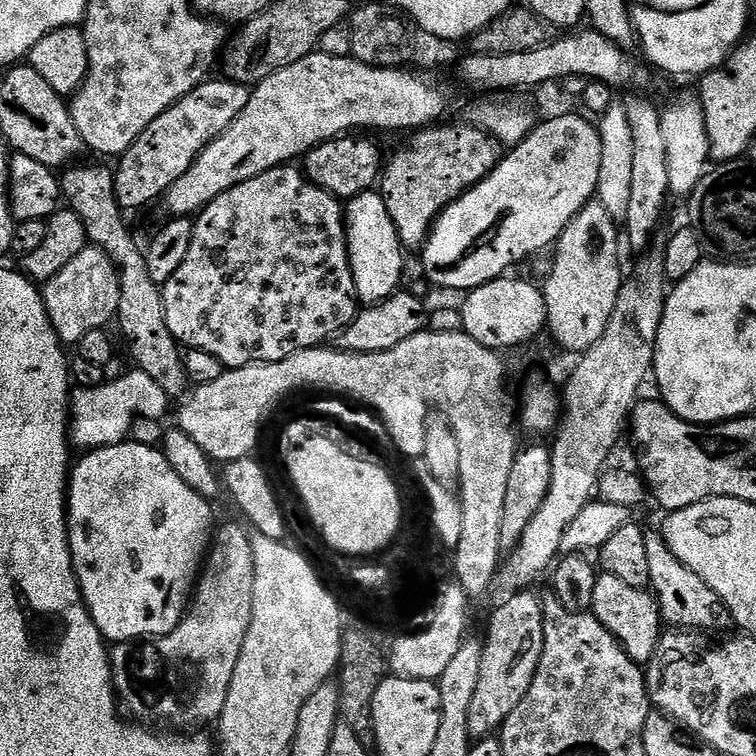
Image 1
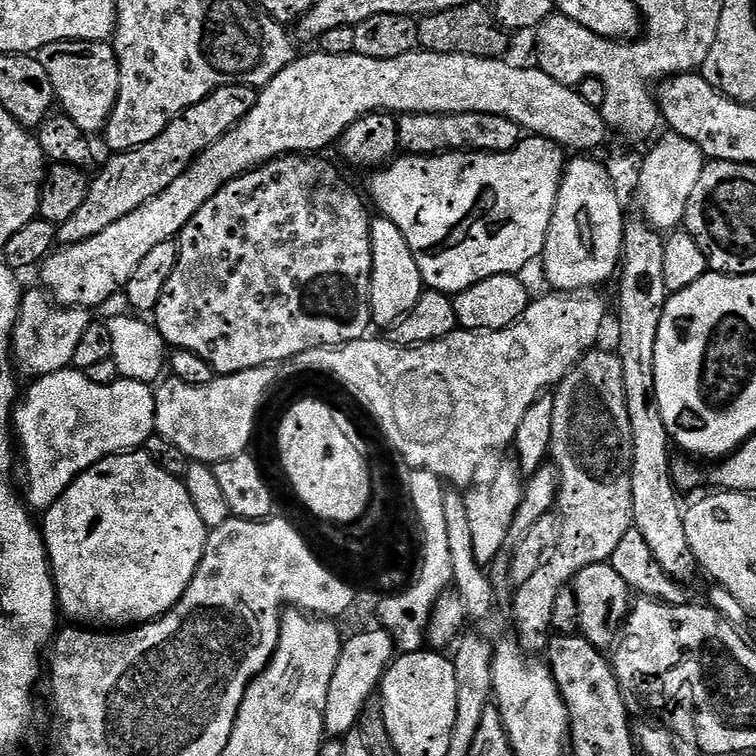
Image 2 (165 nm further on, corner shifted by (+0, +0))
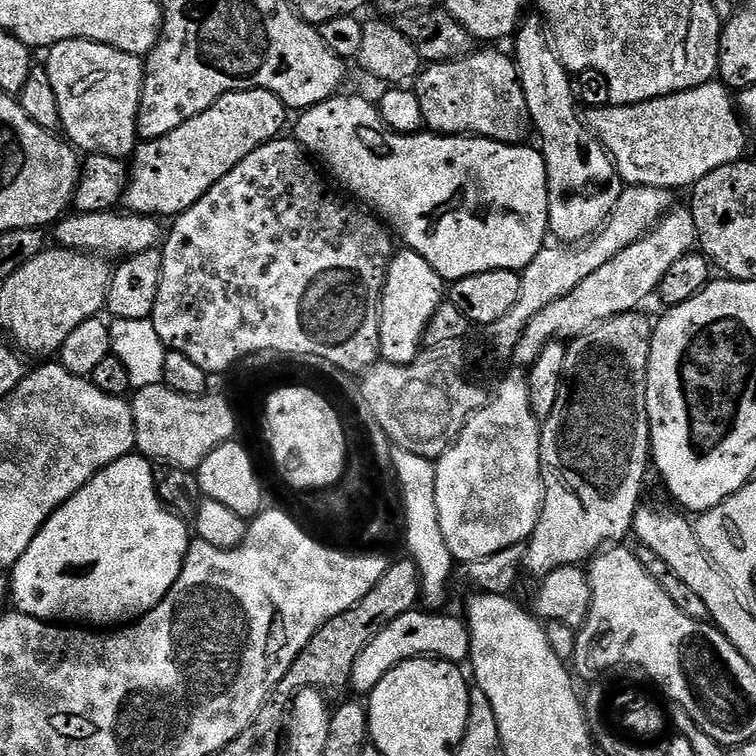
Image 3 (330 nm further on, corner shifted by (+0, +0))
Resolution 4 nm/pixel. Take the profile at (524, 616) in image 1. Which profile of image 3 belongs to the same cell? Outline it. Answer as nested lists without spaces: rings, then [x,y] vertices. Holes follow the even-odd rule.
[[[637,310],[618,314],[606,322],[596,325],[595,328],[589,328],[587,332],[575,337],[568,344],[564,375],[560,377],[558,402],[554,402],[554,410],[550,410],[550,414],[543,417],[540,430],[540,473],[544,479],[544,505],[540,511],[538,526],[534,526],[531,536],[526,541],[526,547],[523,549],[523,571],[536,576],[535,578],[542,578],[562,566],[583,565],[585,562],[591,561],[592,557],[597,555],[609,542],[623,541],[620,539],[632,532],[634,514],[642,503],[640,495],[644,492],[644,475],[650,472],[650,453],[652,451],[650,426],[646,414],[646,390],[648,389],[648,363],[650,362],[654,324],[651,319],[648,321],[642,313],[643,311]]]

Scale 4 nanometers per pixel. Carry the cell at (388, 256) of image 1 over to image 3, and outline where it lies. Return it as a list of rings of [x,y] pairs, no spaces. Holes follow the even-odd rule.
[[[411,250],[403,251],[397,251],[388,263],[388,272],[384,276],[384,293],[380,299],[380,354],[390,364],[409,364],[422,351],[426,326],[430,318],[434,318],[434,310],[438,310],[438,306],[446,300],[446,281],[436,273],[434,266],[430,266],[422,254]]]

